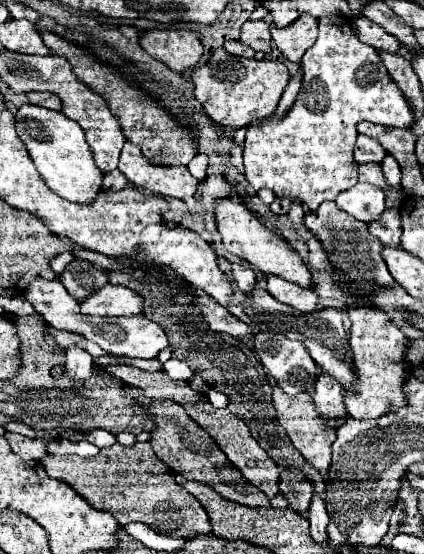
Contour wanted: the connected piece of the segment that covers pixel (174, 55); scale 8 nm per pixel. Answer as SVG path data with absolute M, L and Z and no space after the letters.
M149 30L141 36L141 48L177 74L195 68L203 56L201 40L189 30Z

